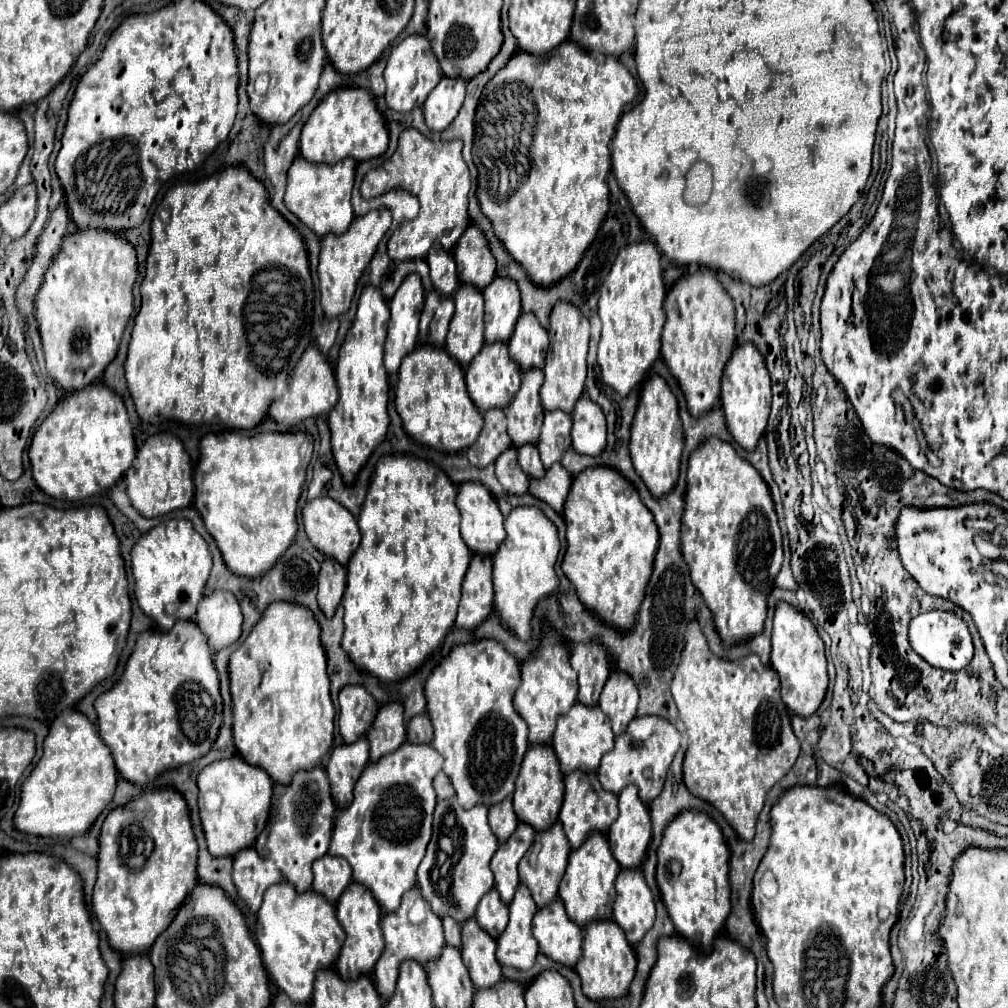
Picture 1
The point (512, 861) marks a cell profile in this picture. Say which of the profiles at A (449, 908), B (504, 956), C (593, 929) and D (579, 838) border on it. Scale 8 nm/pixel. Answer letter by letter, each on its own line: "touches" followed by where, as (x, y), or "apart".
A: touches (490, 866)
B: touches (514, 893)
C: apart
D: apart

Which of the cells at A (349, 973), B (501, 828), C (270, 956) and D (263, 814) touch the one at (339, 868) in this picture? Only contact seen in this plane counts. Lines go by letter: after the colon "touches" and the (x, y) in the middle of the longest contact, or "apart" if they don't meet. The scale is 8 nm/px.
A: touches (343, 892)
B: apart
C: touches (323, 896)
D: apart

